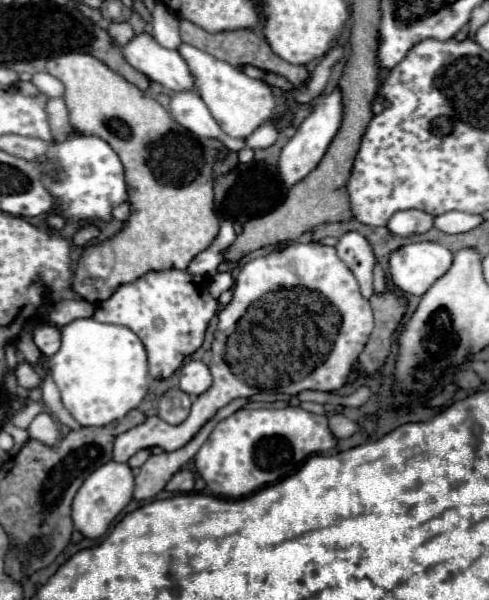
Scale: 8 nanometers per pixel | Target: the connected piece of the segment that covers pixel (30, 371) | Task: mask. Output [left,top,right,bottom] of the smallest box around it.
[16,362,40,390]

